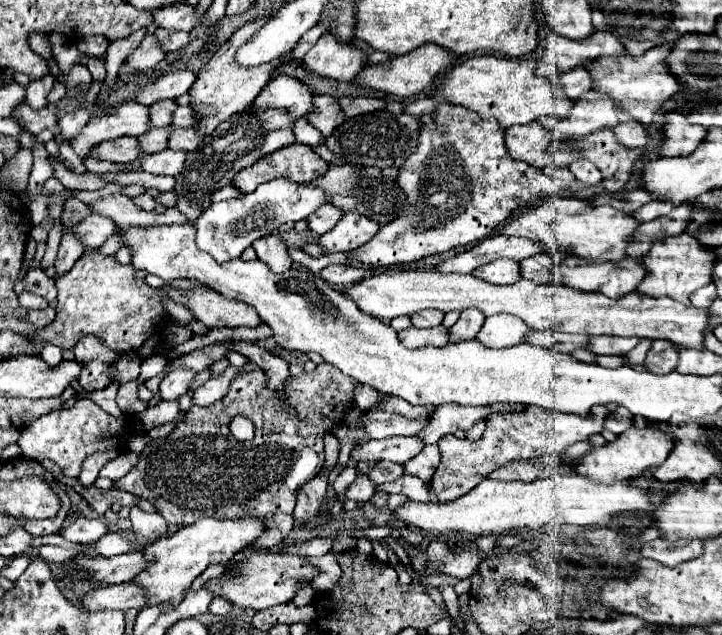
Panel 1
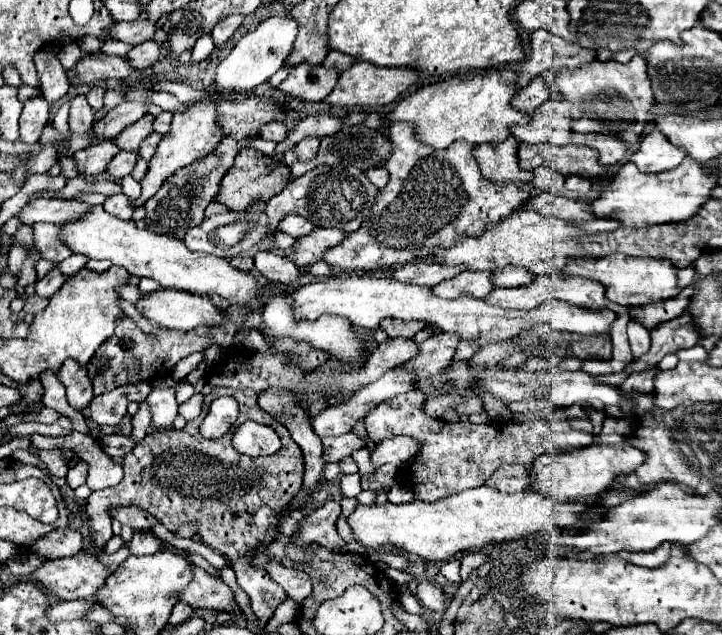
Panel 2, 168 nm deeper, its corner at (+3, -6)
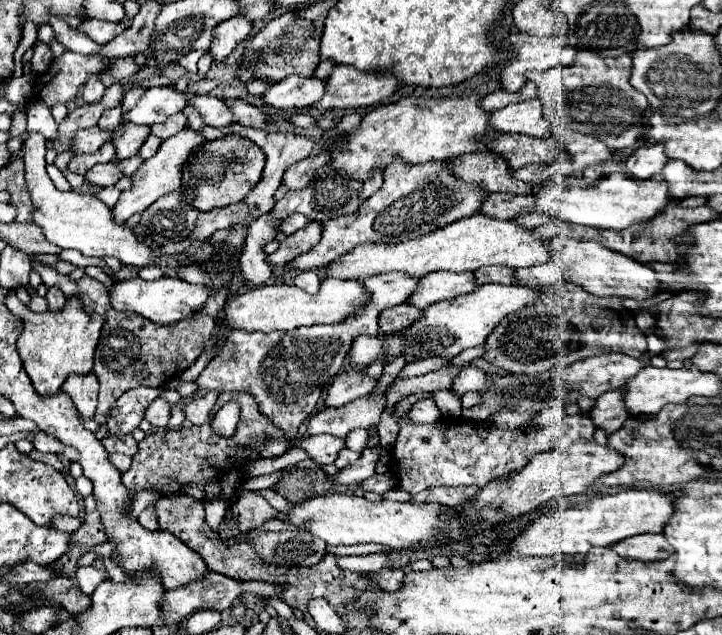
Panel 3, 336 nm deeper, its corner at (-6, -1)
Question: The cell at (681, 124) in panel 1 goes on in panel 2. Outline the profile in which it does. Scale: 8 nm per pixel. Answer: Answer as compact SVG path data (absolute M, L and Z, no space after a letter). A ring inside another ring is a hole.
M654 129L630 155L630 161L642 173L662 173L662 171L676 169L684 157L686 155L684 151L680 151L680 147L672 147L672 143L668 143L664 135L660 135L660 131Z

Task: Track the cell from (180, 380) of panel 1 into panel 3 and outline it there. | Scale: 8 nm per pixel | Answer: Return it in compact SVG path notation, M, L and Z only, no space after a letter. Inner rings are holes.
M161 396L155 398L149 408L145 410L145 418L157 426L157 428L167 428L169 424L169 418L171 418L171 404L167 400L163 400Z

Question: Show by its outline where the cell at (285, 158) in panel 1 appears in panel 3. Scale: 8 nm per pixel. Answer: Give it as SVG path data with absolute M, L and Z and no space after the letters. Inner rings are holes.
M225 136L215 142L205 142L197 152L191 156L187 166L183 168L183 186L193 186L197 190L197 196L193 200L193 206L197 210L211 210L219 206L229 206L235 202L241 202L261 180L265 168L265 154L261 148L257 148L251 140L241 136ZM201 154L205 154L201 158ZM217 154L217 156L213 156ZM221 168L221 176L213 178L213 174Z

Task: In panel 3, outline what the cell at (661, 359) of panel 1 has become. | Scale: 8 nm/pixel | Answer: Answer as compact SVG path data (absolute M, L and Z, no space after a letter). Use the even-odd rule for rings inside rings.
M625 386L601 394L591 410L593 424L607 430L607 434L619 430L627 418L631 414L625 410Z

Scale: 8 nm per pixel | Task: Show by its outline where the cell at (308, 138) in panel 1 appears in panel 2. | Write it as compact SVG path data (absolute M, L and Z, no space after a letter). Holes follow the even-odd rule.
M282 121L266 123L266 125L260 127L258 135L260 135L262 139L266 139L266 141L276 141L276 143L278 143L278 141L284 139L284 135L286 135L286 125L284 125Z

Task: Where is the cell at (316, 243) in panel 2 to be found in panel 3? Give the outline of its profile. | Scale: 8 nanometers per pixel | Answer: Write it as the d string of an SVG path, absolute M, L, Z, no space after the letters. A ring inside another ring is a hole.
M309 222L305 228L301 228L299 232L287 236L281 246L267 258L271 266L281 266L291 262L293 258L309 252L313 246L317 246L317 242L321 240L321 222Z

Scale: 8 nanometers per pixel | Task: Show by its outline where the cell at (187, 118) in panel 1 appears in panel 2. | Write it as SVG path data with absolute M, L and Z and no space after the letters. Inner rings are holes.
M160 113L154 119L154 131L160 133L160 135L164 135L170 129L170 121L172 121L172 113Z

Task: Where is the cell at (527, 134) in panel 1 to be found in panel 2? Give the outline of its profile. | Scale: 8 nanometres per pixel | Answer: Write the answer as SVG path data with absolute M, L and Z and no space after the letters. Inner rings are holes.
M508 137L498 145L486 143L474 147L474 157L480 165L482 175L494 185L532 181L532 173L520 171L520 167L516 167L516 143L516 139Z

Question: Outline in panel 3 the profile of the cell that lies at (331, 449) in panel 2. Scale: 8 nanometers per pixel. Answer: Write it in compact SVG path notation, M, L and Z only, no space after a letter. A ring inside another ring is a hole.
M319 434L319 436L309 436L303 440L297 440L291 446L303 448L319 464L333 464L337 460L337 454L341 452L341 448L345 448L345 440L333 438L329 434Z

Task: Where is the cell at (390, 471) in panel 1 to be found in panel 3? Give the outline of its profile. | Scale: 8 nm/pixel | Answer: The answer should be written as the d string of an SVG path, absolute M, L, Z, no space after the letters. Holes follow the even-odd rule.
M363 428L351 430L351 432L347 434L347 438L345 438L347 448L351 448L351 450L355 450L355 452L363 452L363 450L367 448L367 440L369 440L369 434L367 434L367 430L363 430Z

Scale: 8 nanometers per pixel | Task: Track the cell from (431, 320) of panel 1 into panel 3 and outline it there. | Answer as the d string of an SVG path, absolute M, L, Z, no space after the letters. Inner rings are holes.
M399 304L393 306L389 310L383 310L379 314L379 330L381 334L395 334L401 332L405 328L409 328L413 322L417 322L417 318L421 318L421 310L417 310L411 304Z

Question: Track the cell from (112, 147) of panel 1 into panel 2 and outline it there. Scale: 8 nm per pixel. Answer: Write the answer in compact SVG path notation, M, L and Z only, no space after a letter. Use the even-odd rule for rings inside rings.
M104 141L98 145L90 145L82 151L76 151L74 155L74 163L78 173L88 175L88 177L96 177L100 173L104 173L104 167L112 161L112 157L118 153L118 147L112 141Z

